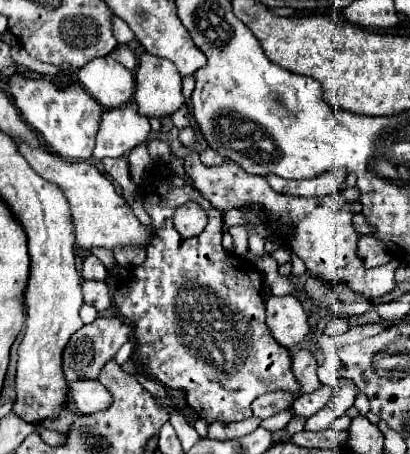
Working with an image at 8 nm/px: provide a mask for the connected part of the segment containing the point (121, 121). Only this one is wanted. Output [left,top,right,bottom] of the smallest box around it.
[94,102,150,160]

